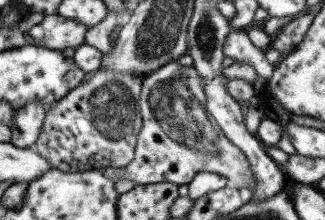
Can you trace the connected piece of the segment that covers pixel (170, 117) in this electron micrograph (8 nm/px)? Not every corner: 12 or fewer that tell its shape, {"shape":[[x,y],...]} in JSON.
{"shape":[[177,61],[143,76],[134,159],[100,171],[188,185],[199,172],[254,186],[221,137],[204,82]]}

